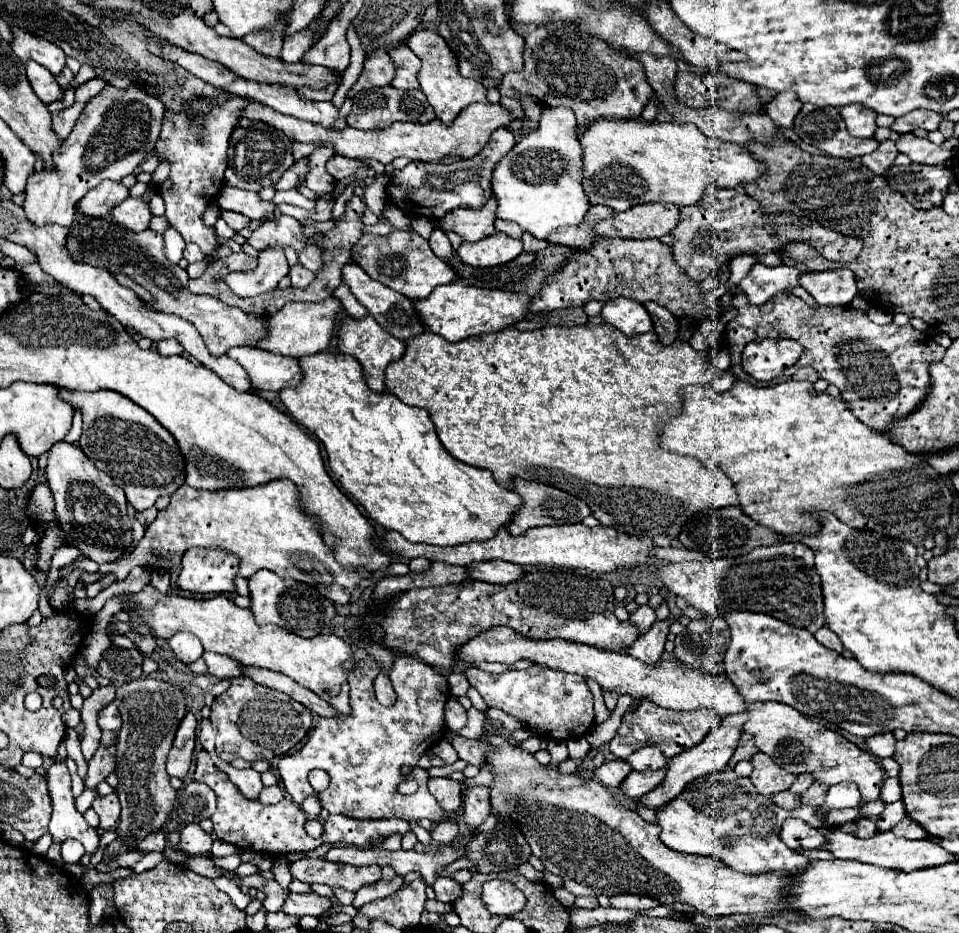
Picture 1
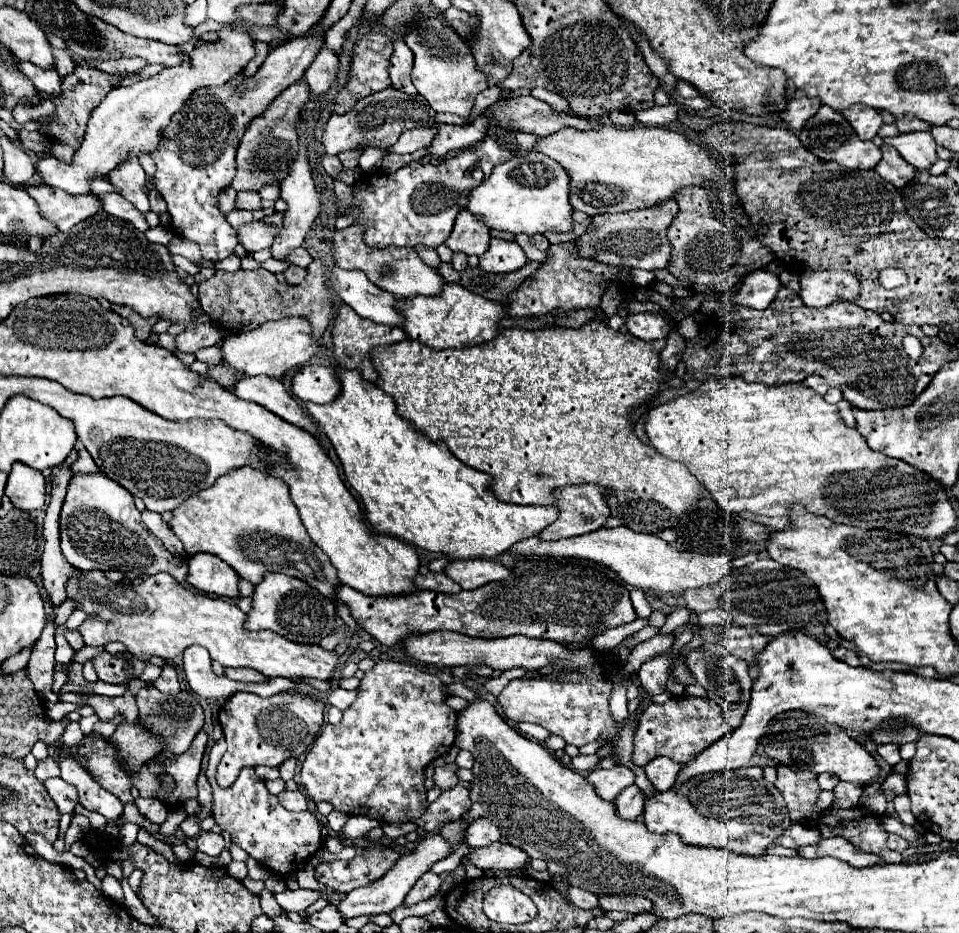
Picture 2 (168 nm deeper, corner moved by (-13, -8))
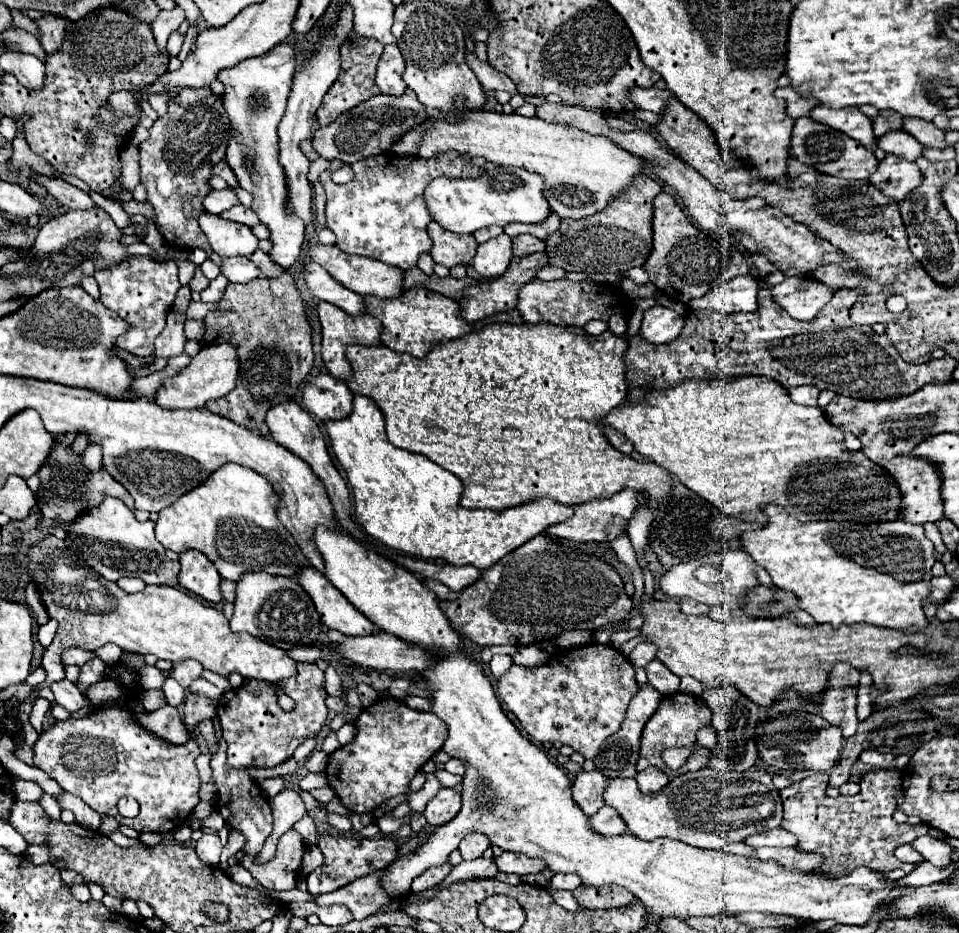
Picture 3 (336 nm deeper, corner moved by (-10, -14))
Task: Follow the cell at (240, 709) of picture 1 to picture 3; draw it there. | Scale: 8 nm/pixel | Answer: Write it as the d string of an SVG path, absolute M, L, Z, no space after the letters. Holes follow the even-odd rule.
M299 662L299 674L281 682L285 694L295 700L297 708L285 712L277 704L277 696L269 690L263 680L245 680L247 684L239 690L229 690L219 698L217 718L223 728L227 742L227 768L273 768L289 760L299 744L321 732L327 720L325 706L325 676L315 664Z

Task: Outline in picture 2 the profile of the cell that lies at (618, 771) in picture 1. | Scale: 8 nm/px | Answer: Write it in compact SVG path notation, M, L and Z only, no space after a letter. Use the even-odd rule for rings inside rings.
M614 766L610 770L596 768L586 776L586 780L596 788L596 794L602 800L614 800L626 786L634 784L634 774L626 766Z

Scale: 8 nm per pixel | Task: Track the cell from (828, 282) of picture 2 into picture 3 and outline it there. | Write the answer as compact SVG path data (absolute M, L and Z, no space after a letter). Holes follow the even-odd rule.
M785 278L781 284L773 286L773 298L795 320L813 320L833 298L833 290L815 280Z

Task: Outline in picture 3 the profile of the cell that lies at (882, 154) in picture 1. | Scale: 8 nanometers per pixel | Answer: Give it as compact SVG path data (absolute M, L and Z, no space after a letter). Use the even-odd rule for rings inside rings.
M887 154L881 162L877 172L869 178L869 182L887 194L891 200L901 202L913 188L917 188L923 180L921 170L917 164L911 164L907 160L899 160L893 154Z

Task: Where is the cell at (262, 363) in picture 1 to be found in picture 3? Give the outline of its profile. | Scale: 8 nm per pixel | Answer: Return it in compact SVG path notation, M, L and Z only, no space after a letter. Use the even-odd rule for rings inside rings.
M319 374L303 384L303 408L321 420L339 420L351 412L353 392L331 374Z

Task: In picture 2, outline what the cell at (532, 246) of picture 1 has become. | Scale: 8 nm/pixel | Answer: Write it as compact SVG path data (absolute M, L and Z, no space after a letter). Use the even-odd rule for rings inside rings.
M516 234L516 242L532 262L542 262L550 246L550 242L542 234L536 234L534 238L530 238L530 234Z

